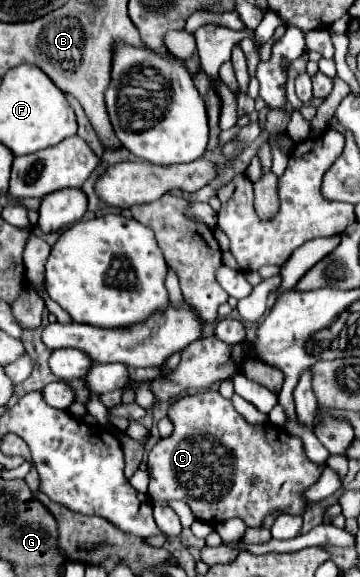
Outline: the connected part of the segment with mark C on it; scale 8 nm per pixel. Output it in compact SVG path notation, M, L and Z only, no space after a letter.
M204 390L180 398L170 406L168 416L174 422L174 432L168 438L158 440L148 454L148 496L152 500L182 500L198 520L208 524L240 518L246 526L260 526L262 518L274 510L282 510L284 514L302 514L306 510L300 494L320 478L324 468L306 460L300 438L290 436L284 428L276 430L272 424L248 424L234 410L232 402L222 398L216 390Z

